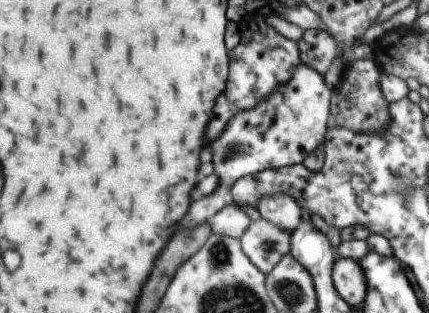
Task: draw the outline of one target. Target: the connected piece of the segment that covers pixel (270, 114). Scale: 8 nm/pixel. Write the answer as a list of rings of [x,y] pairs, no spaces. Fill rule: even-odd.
[[[304,62],[295,68],[291,79],[255,107],[233,115],[225,132],[211,143],[213,171],[218,177],[218,188],[208,195],[195,197],[188,215],[181,219],[179,229],[190,229],[207,222],[230,201],[231,188],[245,175],[255,175],[265,169],[291,167],[322,143],[327,132],[334,92],[324,77]]]

